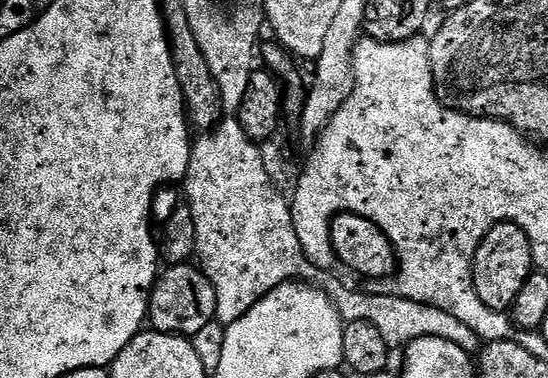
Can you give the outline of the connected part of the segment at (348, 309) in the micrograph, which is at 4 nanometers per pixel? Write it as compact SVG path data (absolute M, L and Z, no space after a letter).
M314 267L311 273L313 273L312 285L330 297L344 323L371 323L373 327L378 329L380 336L386 341L390 350L404 349L415 339L421 337L445 339L457 344L470 354L476 353L480 349L481 341L478 335L449 312L431 305L419 304L417 301L411 301L410 298L404 298L400 294L389 296L353 290L343 284L342 280L335 276L334 271Z

